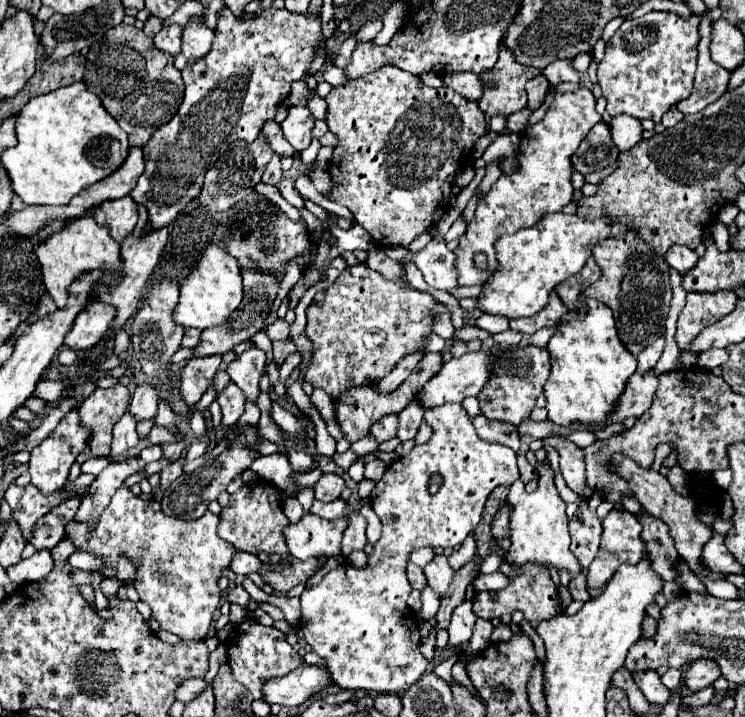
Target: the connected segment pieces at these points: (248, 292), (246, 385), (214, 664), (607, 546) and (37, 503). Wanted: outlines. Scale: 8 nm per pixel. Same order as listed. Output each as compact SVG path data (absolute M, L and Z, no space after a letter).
M242 272L242 278L244 278L244 300L238 306L238 312L234 312L234 316L230 316L230 320L226 324L204 330L200 344L194 348L196 350L194 356L224 354L228 350L234 350L240 342L250 340L256 332L266 328L266 318L270 316L270 308L278 296L280 282L274 280L274 276L270 276L270 272Z
M250 348L244 354L240 354L232 364L228 364L228 374L232 382L244 392L244 396L250 402L258 402L264 364L266 364L266 352L260 348Z
M220 644L220 646L210 654L210 670L208 670L208 674L204 676L204 680L208 680L208 682L214 680L214 676L218 674L218 668L220 668L220 664L226 660L226 656L228 656L226 646Z
M612 510L604 520L602 520L602 540L600 540L600 550L598 556L594 558L592 566L588 568L588 588L604 588L606 580L610 580L614 576L614 572L618 570L618 566L622 564L638 564L642 560L642 556L646 554L644 542L640 538L640 522L636 520L634 514L626 512L626 510Z
M14 482L8 486L4 500L10 504L12 508L12 518L16 520L22 536L26 540L30 540L30 536L34 536L34 528L38 524L38 520L50 512L56 504L60 504L64 498L70 496L80 496L84 499L88 494L88 486L75 487L71 491L65 493L63 488L54 492L52 496L42 496L42 492L38 492L38 488L34 488L32 484L20 488Z

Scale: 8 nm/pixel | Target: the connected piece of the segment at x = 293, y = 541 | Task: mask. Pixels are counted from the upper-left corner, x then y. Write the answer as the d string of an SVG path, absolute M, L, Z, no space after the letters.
M304 514L300 522L284 528L288 550L298 560L312 556L342 556L342 532L348 520L324 520L314 514Z

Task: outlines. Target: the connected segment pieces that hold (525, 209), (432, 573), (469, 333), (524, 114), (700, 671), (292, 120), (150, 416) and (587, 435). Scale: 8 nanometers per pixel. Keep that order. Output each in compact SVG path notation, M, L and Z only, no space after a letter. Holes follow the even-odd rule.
M580 88L578 92L556 94L544 120L530 126L522 134L520 148L516 154L520 168L514 174L510 176L502 174L496 180L486 198L478 204L474 220L468 224L466 234L460 238L460 246L454 250L458 282L462 286L484 284L498 270L494 244L502 234L516 232L520 228L530 228L544 214L560 212L572 200L574 168L570 164L570 156L578 150L578 144L586 138L586 132L590 132L590 128L602 120L594 106L596 100L588 88ZM478 252L484 252L488 256L488 270L476 268L474 256Z
M442 554L442 556L436 556L426 568L424 568L424 574L428 578L428 586L436 592L436 596L442 600L442 596L446 596L446 590L450 586L450 580L454 580L454 568L448 564L448 558Z
M464 325L461 329L456 330L454 333L454 338L462 341L470 341L473 339L485 341L490 337L492 337L490 333L469 325Z
M526 108L520 110L520 112L510 114L510 116L506 118L506 130L508 130L508 132L516 132L516 134L524 132L524 128L526 128L526 124L528 124L528 118L530 118L530 112L528 112Z
M698 658L686 678L686 684L692 692L698 692L706 686L712 686L712 682L716 678L720 678L722 672L718 672L718 664L714 664L714 660L706 660L706 658Z
M292 106L288 110L286 120L280 124L284 138L292 144L296 152L302 152L304 148L310 146L312 142L312 126L314 126L314 116L306 106Z
M148 384L138 386L136 392L132 394L132 400L130 400L130 414L134 416L136 422L142 422L142 420L156 422L158 392Z
M572 432L570 436L566 436L570 442L574 442L574 444L578 444L580 448L586 448L586 446L590 446L596 438L594 438L594 434L592 432Z

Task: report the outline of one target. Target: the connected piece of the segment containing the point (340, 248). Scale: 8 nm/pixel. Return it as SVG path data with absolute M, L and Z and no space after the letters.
M336 223L330 228L331 233L336 237L336 246L331 247L328 259L323 263L319 269L321 276L327 265L336 257L340 256L344 251L364 250L366 251L372 243L370 234L359 224L355 224L352 230L345 231L341 229Z

